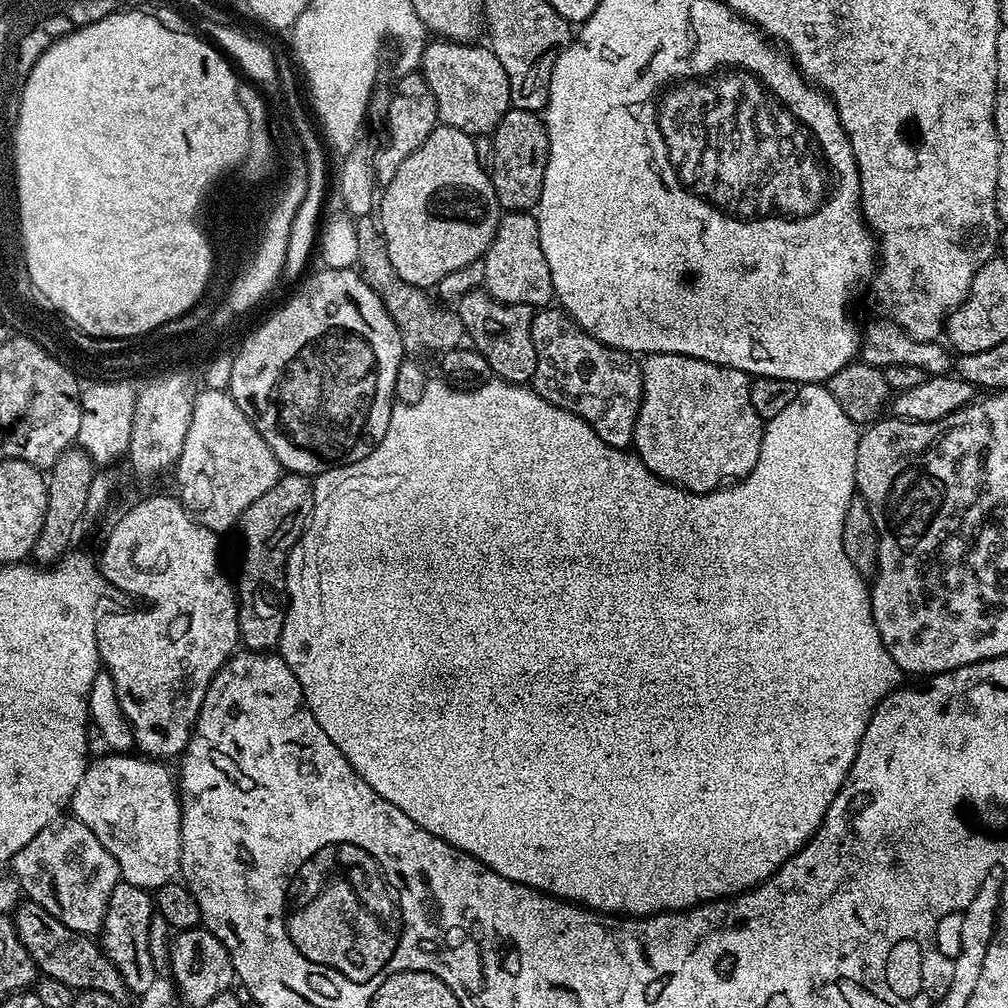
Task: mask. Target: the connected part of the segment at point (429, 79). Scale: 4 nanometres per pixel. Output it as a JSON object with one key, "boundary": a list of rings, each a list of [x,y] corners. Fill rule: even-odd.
{"boundary":[[[443,38],[433,39],[424,46],[424,54],[419,67],[422,75],[434,94],[437,117],[447,127],[457,128],[473,138],[487,137],[495,132],[496,127],[502,122],[502,118],[508,113],[512,99],[510,98],[510,86],[506,78],[506,70],[502,70],[502,62],[492,52],[491,47],[479,48],[479,43],[457,44]]]}

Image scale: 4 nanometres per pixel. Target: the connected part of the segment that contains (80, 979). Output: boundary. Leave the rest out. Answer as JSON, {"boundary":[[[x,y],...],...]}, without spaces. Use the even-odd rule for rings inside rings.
{"boundary":[[[32,901],[21,903],[15,909],[13,924],[19,940],[26,946],[37,969],[47,979],[62,982],[74,992],[104,992],[119,1000],[127,997],[128,991],[122,982],[121,974],[109,961],[99,943],[89,935],[70,930],[68,926],[62,925],[62,922]]]}

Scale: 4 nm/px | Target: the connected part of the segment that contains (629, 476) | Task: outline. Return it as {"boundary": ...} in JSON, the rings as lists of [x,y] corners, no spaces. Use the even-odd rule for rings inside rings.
{"boundary":[[[493,378],[489,384],[480,388],[460,392],[449,384],[430,382],[418,402],[397,403],[393,407],[390,426],[379,446],[370,455],[350,466],[326,470],[312,480],[312,517],[308,529],[288,555],[288,591],[278,655],[284,659],[286,666],[290,666],[294,678],[298,678],[298,686],[302,686],[304,701],[310,706],[310,714],[314,714],[318,726],[326,730],[326,738],[330,738],[330,742],[334,742],[334,746],[342,750],[346,762],[350,762],[352,769],[363,778],[366,786],[370,786],[370,790],[374,790],[374,794],[386,798],[390,806],[398,806],[398,810],[402,810],[402,814],[406,814],[410,822],[422,826],[422,830],[442,838],[458,851],[478,858],[478,862],[502,874],[502,878],[536,888],[539,892],[555,896],[557,900],[575,902],[594,912],[623,914],[628,918],[678,912],[685,908],[694,908],[697,904],[707,904],[710,900],[738,896],[761,884],[763,880],[772,879],[772,875],[795,852],[802,850],[808,839],[822,826],[826,810],[830,810],[830,802],[834,802],[844,779],[848,777],[850,766],[860,748],[862,734],[866,734],[872,711],[879,706],[882,698],[886,698],[902,684],[900,668],[894,658],[890,658],[886,646],[882,646],[878,626],[874,626],[869,585],[865,577],[854,570],[850,558],[846,558],[846,550],[842,550],[842,522],[846,518],[850,502],[857,495],[856,455],[859,441],[858,426],[853,420],[846,418],[846,410],[842,410],[842,406],[834,402],[834,394],[830,394],[828,387],[823,383],[806,384],[797,387],[794,402],[790,402],[786,410],[780,411],[776,417],[765,423],[762,450],[758,454],[754,470],[750,470],[748,476],[727,486],[715,488],[713,492],[688,492],[685,488],[658,478],[631,451],[602,442],[602,438],[594,434],[592,427],[581,416],[575,416],[573,412],[546,402],[546,398],[532,391],[531,387]]]}

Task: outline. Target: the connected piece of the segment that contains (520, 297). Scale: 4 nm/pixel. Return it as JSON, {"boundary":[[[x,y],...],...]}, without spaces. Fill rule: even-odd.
{"boundary":[[[509,212],[501,215],[495,238],[482,257],[486,266],[484,288],[499,304],[525,304],[543,310],[553,303],[556,291],[550,282],[550,266],[542,254],[540,221],[532,212]]]}

